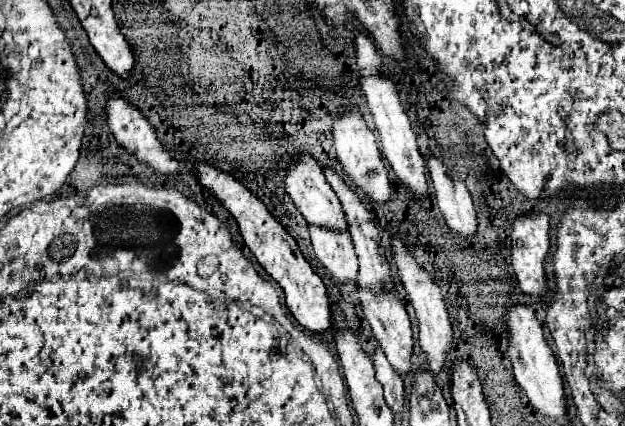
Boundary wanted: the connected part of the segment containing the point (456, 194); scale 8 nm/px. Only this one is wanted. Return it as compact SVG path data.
M429 156L425 162L435 188L437 206L443 212L447 226L465 238L473 236L477 230L477 216L467 186L459 178L449 176L435 156Z

